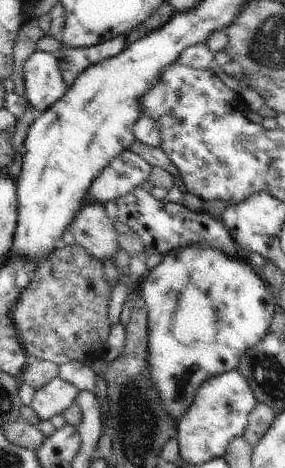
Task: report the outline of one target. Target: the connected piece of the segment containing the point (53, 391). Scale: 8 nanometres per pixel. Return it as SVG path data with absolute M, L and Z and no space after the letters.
M57 376L35 391L30 406L41 420L47 420L55 414L63 414L80 392L77 386Z

